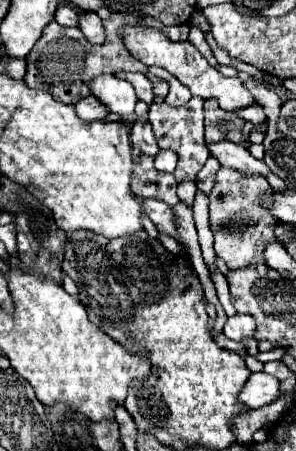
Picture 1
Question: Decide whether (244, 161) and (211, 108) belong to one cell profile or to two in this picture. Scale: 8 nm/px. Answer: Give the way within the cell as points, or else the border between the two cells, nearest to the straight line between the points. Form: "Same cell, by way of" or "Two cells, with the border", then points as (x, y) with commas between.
Two cells, with the border (207, 144), (217, 144), (218, 142), (228, 141), (233, 142), (234, 144), (245, 146), (248, 149)

